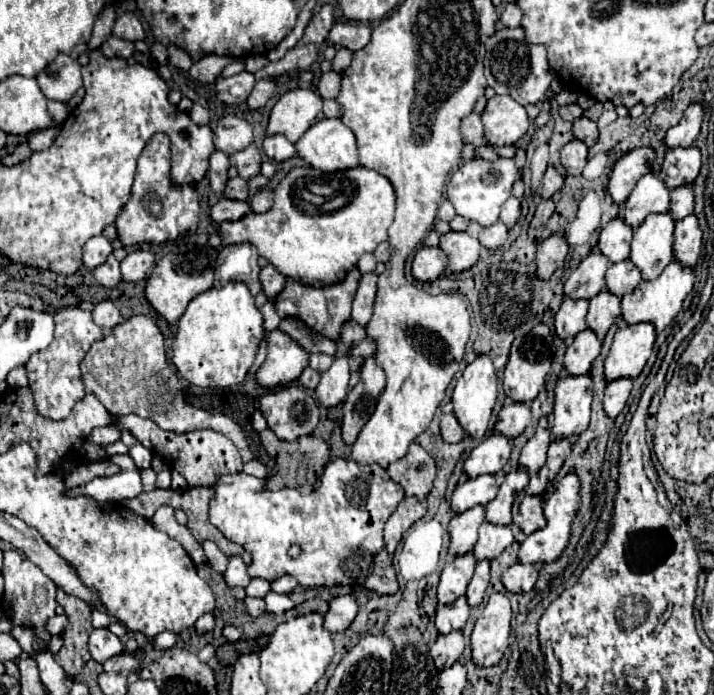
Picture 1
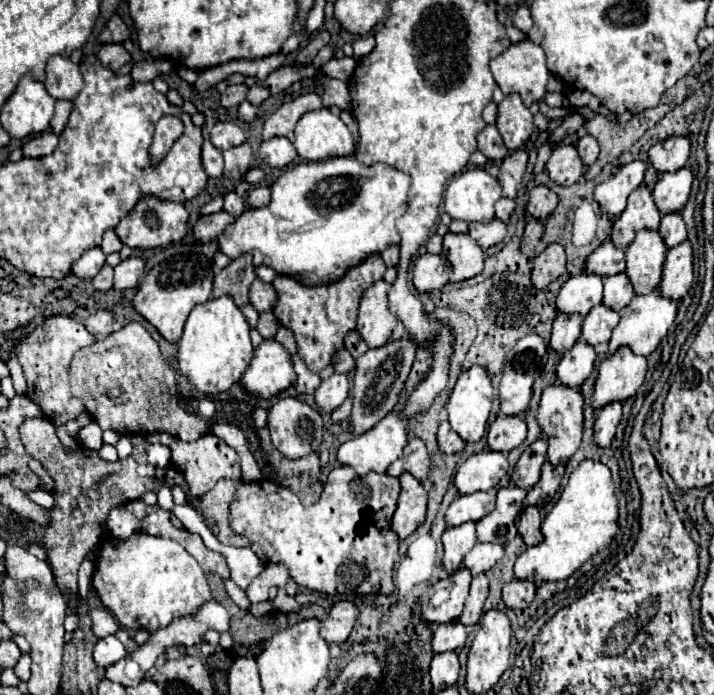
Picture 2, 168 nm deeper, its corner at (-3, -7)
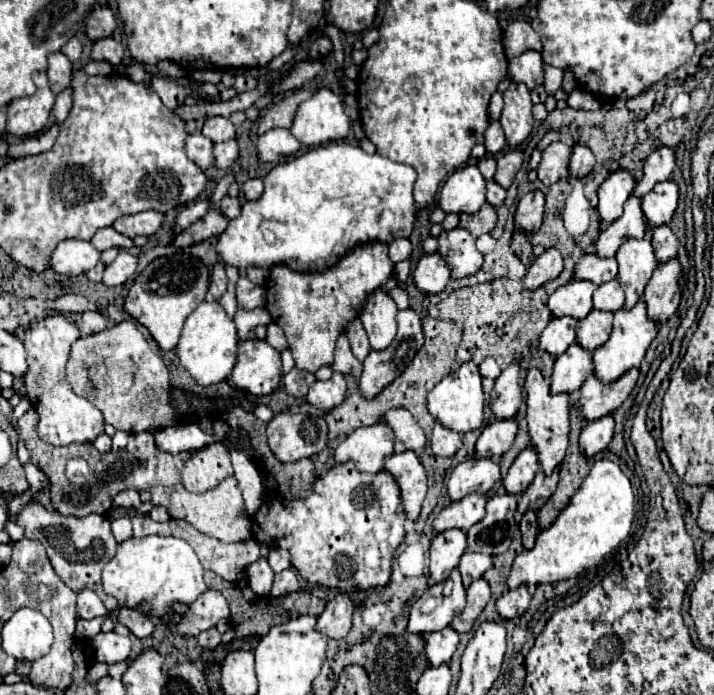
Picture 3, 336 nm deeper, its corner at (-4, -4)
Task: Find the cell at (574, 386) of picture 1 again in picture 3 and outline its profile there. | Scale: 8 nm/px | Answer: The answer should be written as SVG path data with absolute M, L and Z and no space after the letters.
M529 368L525 376L527 392L527 428L531 444L537 450L539 464L545 474L551 474L563 460L569 444L569 396L567 394L549 394L549 386L543 384L543 376L537 368Z

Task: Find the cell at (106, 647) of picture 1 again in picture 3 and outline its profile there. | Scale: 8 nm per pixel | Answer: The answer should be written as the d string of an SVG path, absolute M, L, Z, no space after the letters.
M99 632L91 640L93 656L97 662L115 664L123 662L131 654L131 640L127 636L119 636L117 632Z

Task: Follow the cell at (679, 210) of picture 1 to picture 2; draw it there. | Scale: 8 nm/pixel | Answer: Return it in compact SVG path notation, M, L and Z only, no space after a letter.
M680 211L666 213L662 217L662 223L660 223L658 231L664 237L664 241L666 241L668 247L676 247L678 243L682 243L686 239L686 225L684 225L682 213Z

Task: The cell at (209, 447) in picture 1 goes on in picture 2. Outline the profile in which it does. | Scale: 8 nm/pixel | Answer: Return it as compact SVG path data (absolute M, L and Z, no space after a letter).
M148 433L146 435L146 441L148 443L162 443L166 447L170 447L172 451L172 465L184 475L186 479L186 473L188 473L188 489L190 489L190 495L192 497L202 497L204 493L208 493L220 479L234 479L234 481L240 481L242 477L242 471L240 471L240 459L238 459L238 453L234 449L230 449L224 441L220 441L218 437L214 435L204 435L200 437L198 441L194 443L186 443L186 441L180 441L178 437L172 437L168 433Z

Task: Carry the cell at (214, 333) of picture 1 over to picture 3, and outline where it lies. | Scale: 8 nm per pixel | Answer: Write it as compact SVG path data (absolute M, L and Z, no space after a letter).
M201 302L185 320L179 338L179 362L201 386L211 386L221 380L227 380L235 366L239 336L235 322L227 318L219 302Z

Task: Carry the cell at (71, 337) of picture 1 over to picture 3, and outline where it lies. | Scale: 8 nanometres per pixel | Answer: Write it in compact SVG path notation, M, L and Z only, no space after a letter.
M57 314L31 326L23 340L29 364L29 372L25 376L25 388L33 410L39 414L37 432L41 440L53 446L65 446L73 442L93 444L95 438L105 430L105 420L101 410L97 410L87 398L75 396L75 392L69 388L65 380L65 364L69 358L69 350L79 336L81 336L79 328L71 324L65 316Z

